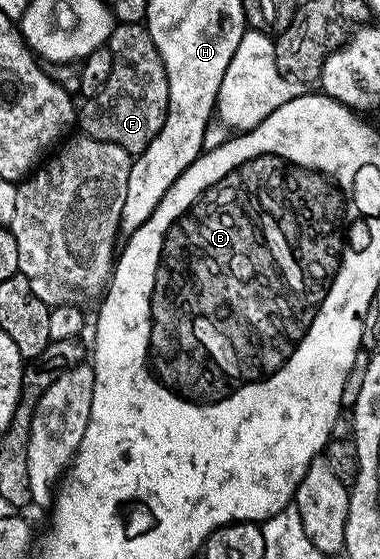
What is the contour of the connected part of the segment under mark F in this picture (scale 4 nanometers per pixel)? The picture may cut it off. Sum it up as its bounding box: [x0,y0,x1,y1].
[77,24,168,155]

